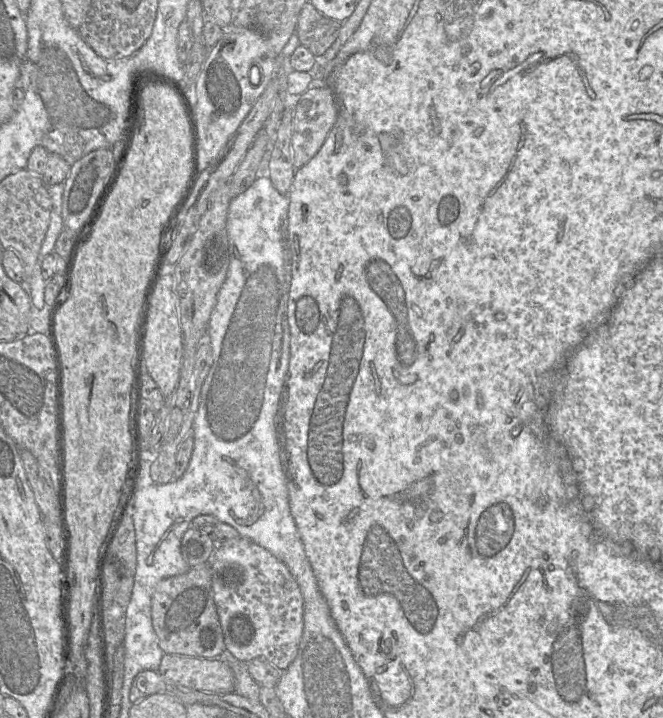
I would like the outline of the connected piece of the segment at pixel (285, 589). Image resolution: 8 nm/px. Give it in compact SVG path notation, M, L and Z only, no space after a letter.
M245 537L216 546L207 564L212 572L213 598L226 650L238 661L265 659L285 671L298 653L304 626L303 596L288 567Z

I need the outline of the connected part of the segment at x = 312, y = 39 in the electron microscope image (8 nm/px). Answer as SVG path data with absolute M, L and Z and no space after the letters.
M310 2L302 8L295 33L300 44L321 58L337 39L342 24L320 13Z

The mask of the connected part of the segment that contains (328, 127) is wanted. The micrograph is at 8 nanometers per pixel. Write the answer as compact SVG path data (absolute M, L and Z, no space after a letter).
M317 82L295 100L293 118L292 150L293 165L300 169L306 165L322 148L337 120L337 104L330 88Z

